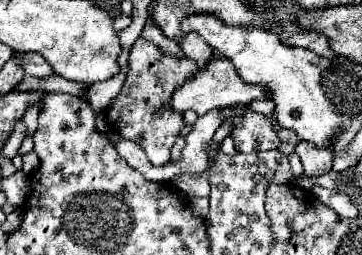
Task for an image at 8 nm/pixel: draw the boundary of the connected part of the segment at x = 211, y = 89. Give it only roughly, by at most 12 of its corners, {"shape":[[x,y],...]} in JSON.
{"shape":[[227,57],[177,87],[165,110],[205,115],[267,99],[241,81]]}

